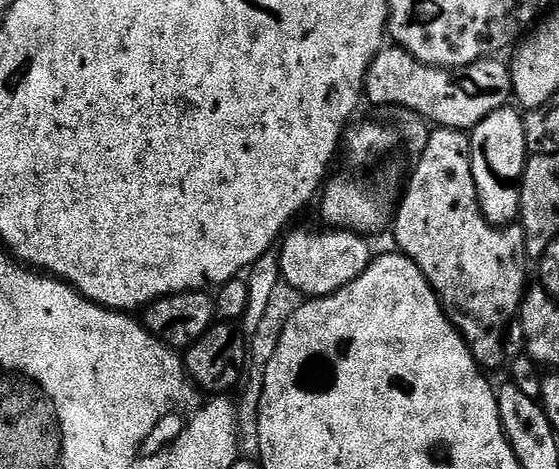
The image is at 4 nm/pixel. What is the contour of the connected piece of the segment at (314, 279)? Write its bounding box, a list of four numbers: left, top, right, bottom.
[278,229,372,297]

